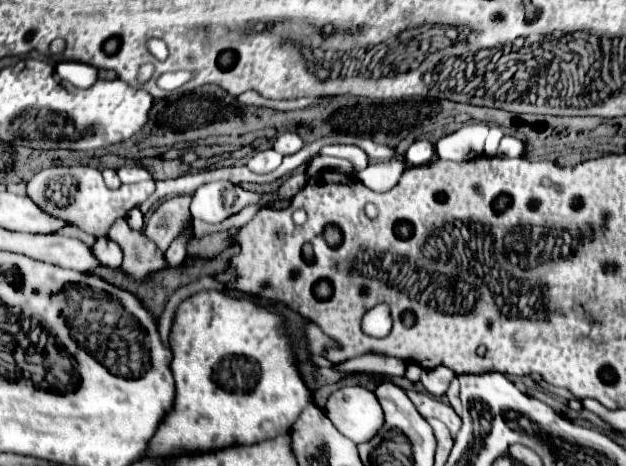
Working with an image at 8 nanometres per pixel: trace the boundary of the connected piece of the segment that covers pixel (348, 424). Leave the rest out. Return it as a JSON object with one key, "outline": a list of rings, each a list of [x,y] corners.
{"outline":[[[343,387],[335,391],[325,405],[325,415],[341,435],[357,445],[369,443],[385,423],[375,393],[365,387]]]}

